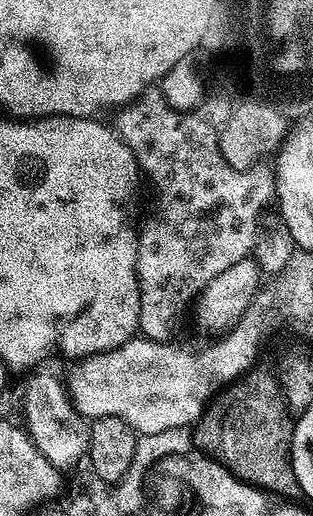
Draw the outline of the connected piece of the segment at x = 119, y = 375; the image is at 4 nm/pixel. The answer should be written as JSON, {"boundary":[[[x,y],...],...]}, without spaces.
{"boundary":[[[257,299],[251,315],[243,315],[243,331],[222,332],[212,343],[204,347],[191,348],[186,342],[168,341],[158,343],[152,339],[130,339],[112,351],[88,355],[78,364],[79,367],[71,375],[69,392],[76,410],[88,420],[101,417],[121,417],[139,435],[162,433],[166,430],[175,430],[178,427],[190,428],[203,416],[203,410],[208,403],[223,390],[229,383],[234,383],[241,375],[247,374],[256,366],[255,358],[261,355],[259,348],[259,335],[271,327],[271,319],[275,319],[275,303]]]}

